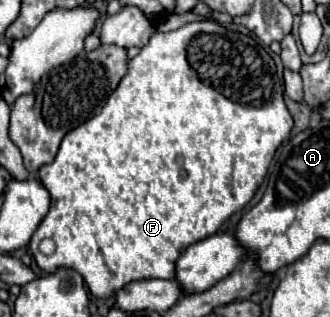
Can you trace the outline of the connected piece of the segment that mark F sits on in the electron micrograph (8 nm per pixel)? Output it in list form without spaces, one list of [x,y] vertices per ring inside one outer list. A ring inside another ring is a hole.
[[[195,21],[195,23],[187,23],[185,27],[181,27],[177,31],[155,33],[149,39],[149,43],[141,49],[141,53],[129,61],[127,75],[121,79],[119,87],[111,93],[111,97],[107,99],[101,113],[95,115],[93,119],[85,121],[83,125],[75,127],[73,131],[69,131],[59,147],[59,153],[53,159],[53,163],[43,165],[39,169],[39,179],[51,193],[51,209],[49,209],[47,217],[39,223],[39,227],[33,233],[31,243],[29,243],[35,263],[39,265],[41,271],[47,271],[47,273],[55,273],[61,267],[75,269],[85,279],[89,291],[99,299],[113,297],[123,285],[127,285],[131,281],[153,279],[153,277],[175,279],[175,265],[177,265],[177,259],[181,257],[181,253],[189,245],[217,233],[219,227],[235,211],[241,211],[253,199],[257,187],[267,177],[267,169],[269,169],[269,163],[271,163],[277,147],[289,137],[291,129],[293,129],[293,119],[291,119],[291,115],[285,107],[285,101],[283,101],[283,85],[277,77],[275,63],[273,63],[271,55],[253,37],[243,35],[239,31],[229,31],[215,21]],[[41,239],[53,239],[55,247],[57,247],[55,253],[43,255],[39,251]]]

